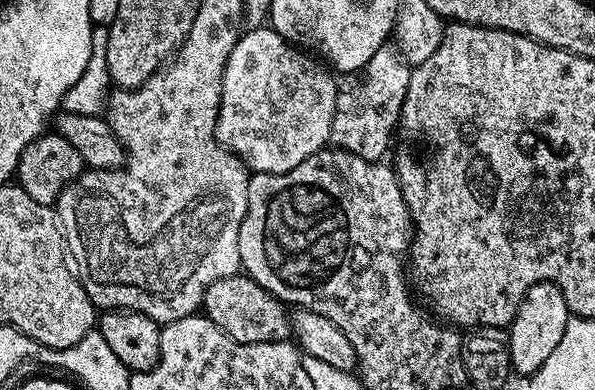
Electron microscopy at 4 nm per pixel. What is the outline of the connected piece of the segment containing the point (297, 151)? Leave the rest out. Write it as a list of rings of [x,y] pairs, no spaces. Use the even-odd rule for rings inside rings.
[[[268,25],[246,29],[235,44],[223,72],[221,103],[217,109],[217,141],[241,159],[252,173],[291,172],[295,164],[303,164],[303,160],[315,152],[326,149],[335,116],[336,95],[334,75],[316,57],[294,46]]]

